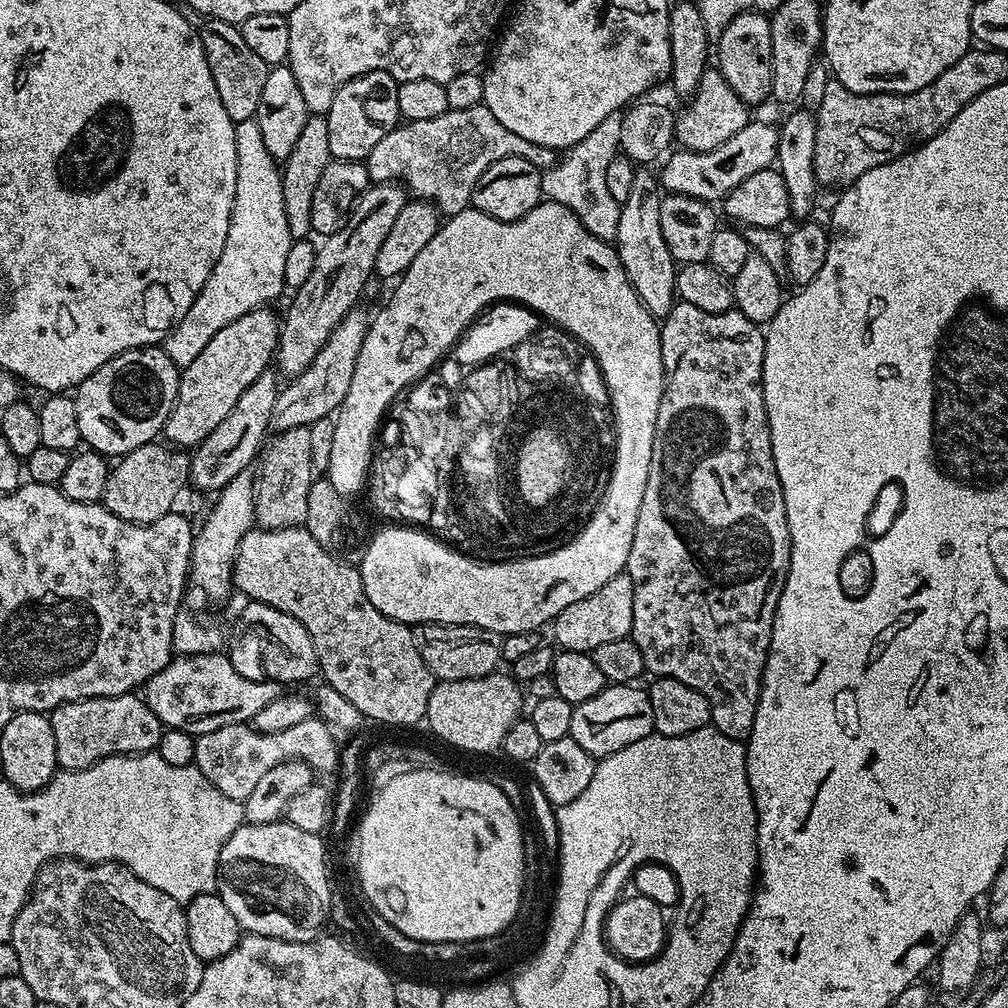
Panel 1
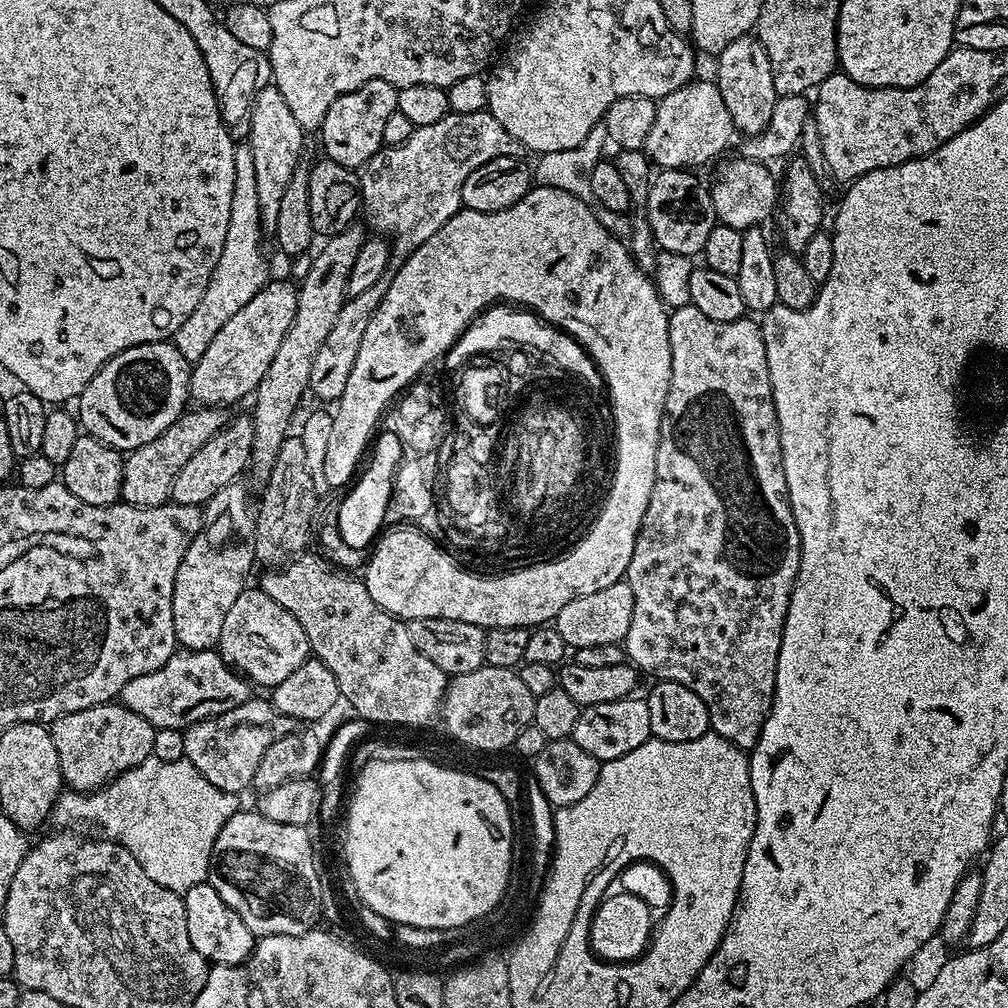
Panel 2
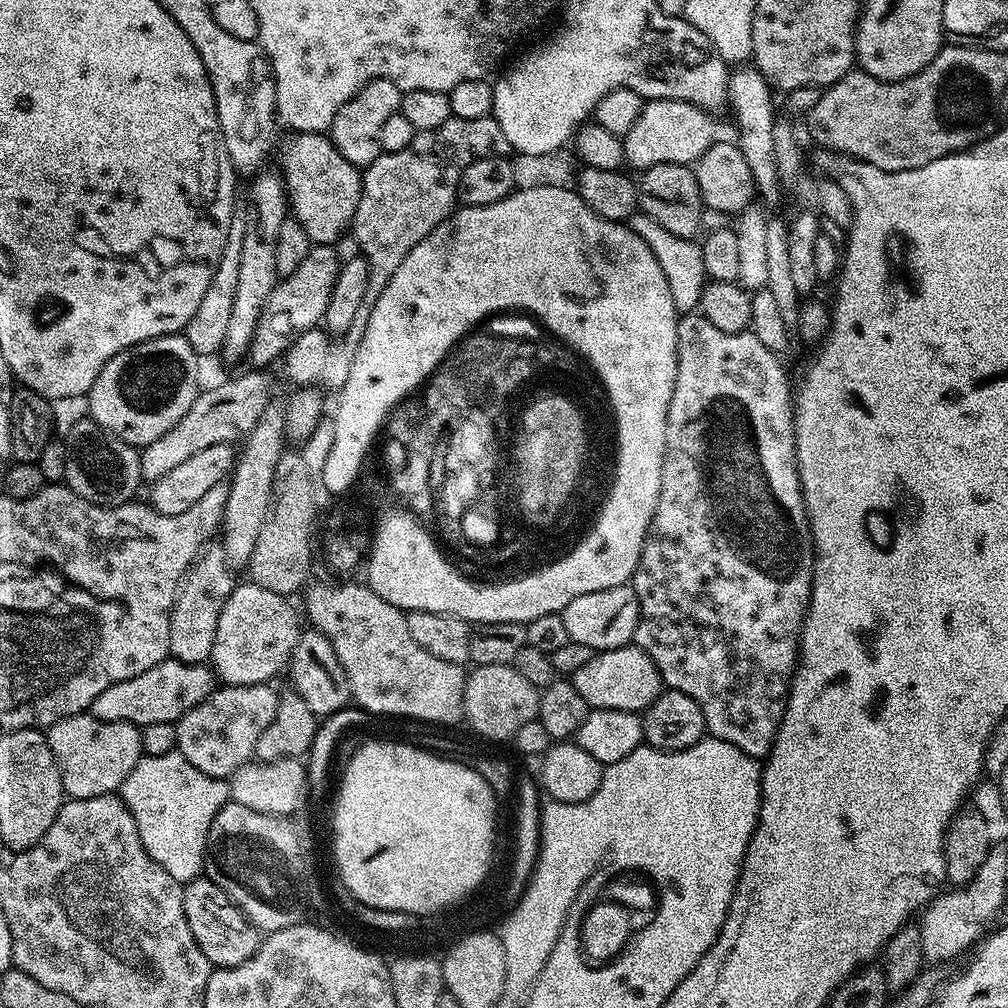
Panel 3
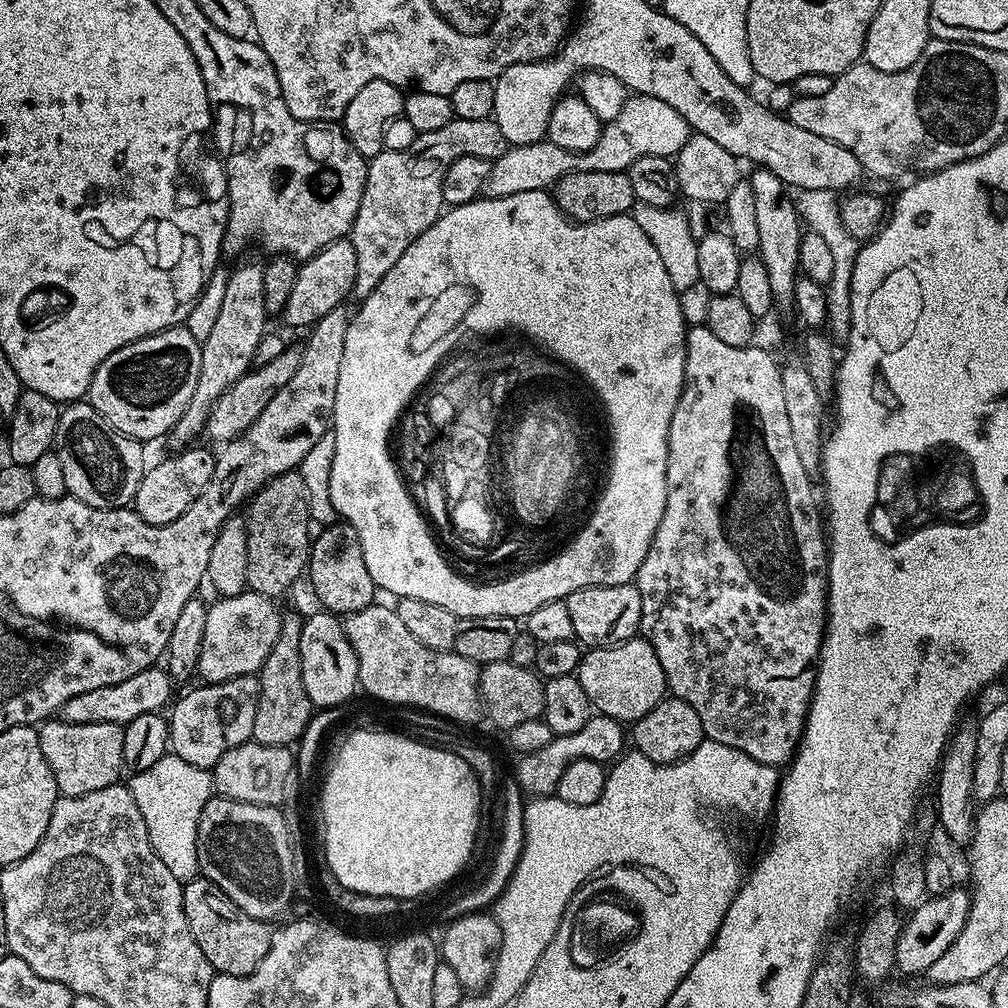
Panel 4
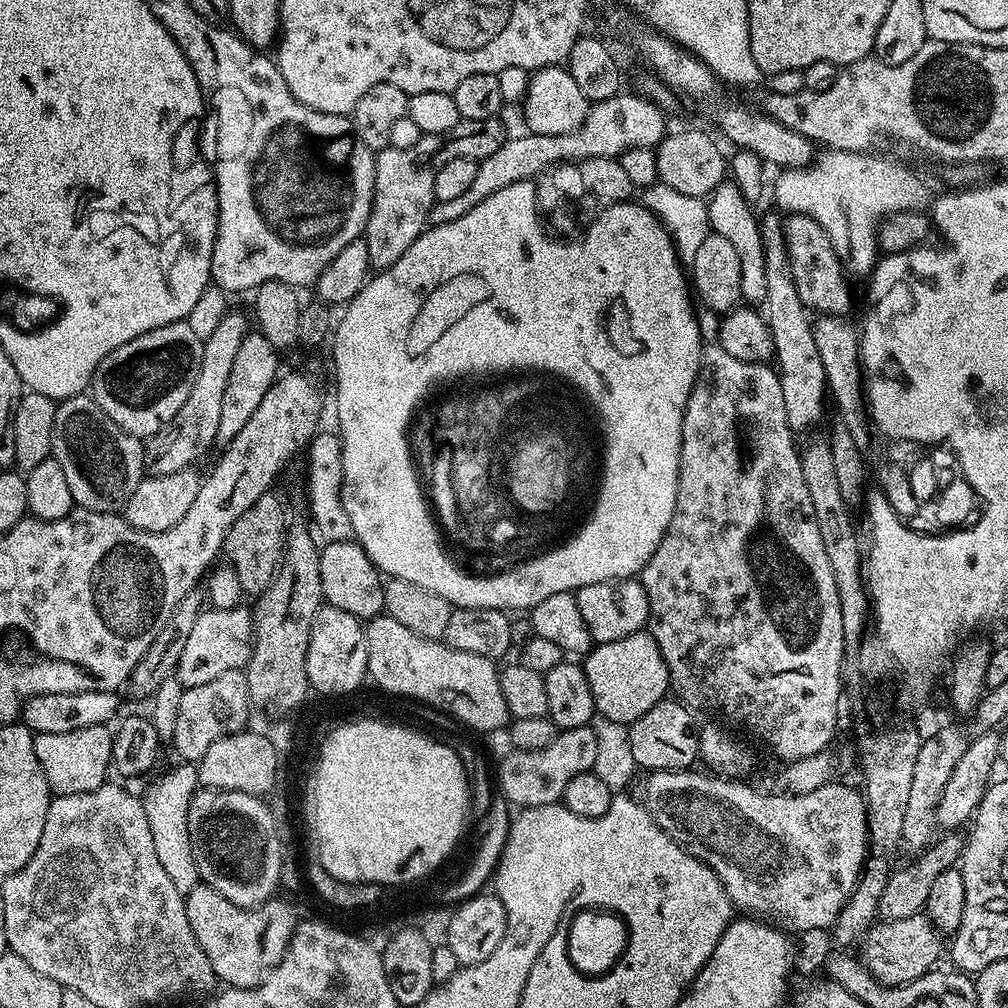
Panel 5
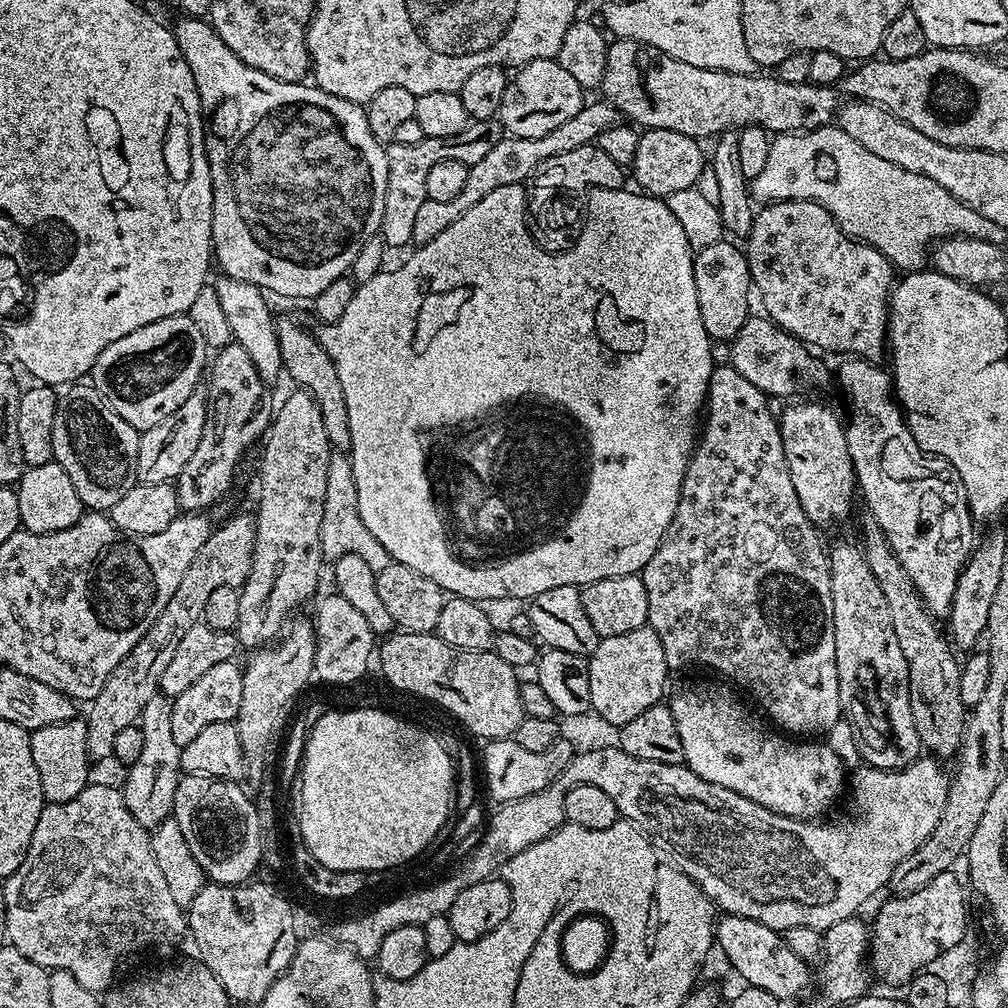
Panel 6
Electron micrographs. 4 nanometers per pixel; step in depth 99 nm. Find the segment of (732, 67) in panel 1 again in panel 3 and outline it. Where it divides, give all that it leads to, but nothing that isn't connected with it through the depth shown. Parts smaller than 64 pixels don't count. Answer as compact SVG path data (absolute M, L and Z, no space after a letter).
M740 66L728 77L727 94L732 116L736 119L736 128L740 131L738 143L746 158L746 166L750 166L750 174L756 183L756 196L765 205L773 206L772 204L779 202L780 192L782 192L773 141L773 130L778 121L777 114L772 113L774 89L757 68Z

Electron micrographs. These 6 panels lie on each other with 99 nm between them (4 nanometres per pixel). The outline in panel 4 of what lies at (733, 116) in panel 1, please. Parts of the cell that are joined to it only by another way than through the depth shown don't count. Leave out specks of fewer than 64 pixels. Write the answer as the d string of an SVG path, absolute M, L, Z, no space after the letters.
M629 95L626 106L618 118L607 121L601 127L597 145L585 152L562 150L548 139L536 144L509 146L506 154L492 160L492 169L486 180L483 195L489 200L506 198L510 194L526 194L526 190L543 192L555 186L571 172L627 172L638 158L647 156L675 157L686 146L690 135L689 117L674 110L670 102L662 102L660 96Z

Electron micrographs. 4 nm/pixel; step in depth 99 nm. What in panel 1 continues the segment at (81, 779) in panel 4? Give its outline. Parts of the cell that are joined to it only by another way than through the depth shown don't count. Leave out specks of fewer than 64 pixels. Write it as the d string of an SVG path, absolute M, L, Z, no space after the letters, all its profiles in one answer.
M131 692L66 702L50 713L50 719L54 730L57 765L69 772L94 766L94 762L102 758L157 751L166 730L158 714L150 710L143 695Z

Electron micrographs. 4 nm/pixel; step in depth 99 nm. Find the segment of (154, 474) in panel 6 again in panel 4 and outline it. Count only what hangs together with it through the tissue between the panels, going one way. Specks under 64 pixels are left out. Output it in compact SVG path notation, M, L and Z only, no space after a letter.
M258 262L258 264L240 264L237 266L236 270L232 270L228 272L228 285L226 286L226 295L222 297L222 310L218 310L218 318L214 321L214 326L210 329L210 335L208 335L205 340L201 343L200 353L202 354L202 370L198 370L198 386L194 386L194 394L190 398L190 402L186 406L186 410L182 414L182 418L178 418L178 422L172 427L172 431L170 433L170 440L173 440L174 443L183 445L185 442L183 440L188 440L192 435L195 434L196 431L203 429L208 422L208 415L210 414L210 410L214 406L214 402L218 402L218 398L222 398L222 394L226 394L226 390L230 386L234 386L234 382L238 382L238 378L242 378L247 374L250 369L253 367L256 351L258 350L258 342L262 342L262 338L266 334L266 328L264 328L264 323L267 320L270 320L270 314L266 310L266 302L264 301L264 295L262 294L262 276L264 274L264 264Z

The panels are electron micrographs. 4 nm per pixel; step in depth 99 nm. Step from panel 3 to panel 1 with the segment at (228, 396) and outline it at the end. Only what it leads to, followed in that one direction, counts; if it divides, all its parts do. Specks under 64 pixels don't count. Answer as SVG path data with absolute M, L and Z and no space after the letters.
M164 442L138 446L138 450L130 450L111 465L102 503L105 508L118 514L118 518L131 524L154 522L177 507L176 499L179 498L184 484L186 488L190 480L189 463L187 451Z

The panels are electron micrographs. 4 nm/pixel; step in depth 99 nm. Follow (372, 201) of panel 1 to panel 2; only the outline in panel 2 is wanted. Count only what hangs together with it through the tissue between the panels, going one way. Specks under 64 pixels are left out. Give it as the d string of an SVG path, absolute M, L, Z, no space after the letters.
M349 226L337 236L327 237L323 241L324 249L313 258L304 281L299 281L298 310L294 322L290 330L286 330L286 338L282 338L282 346L278 346L278 354L274 354L274 362L270 362L270 370L266 370L262 382L255 390L256 405L250 409L254 426L250 464L252 476L260 480L259 482L267 482L274 470L278 450L282 450L282 442L290 435L288 427L292 424L292 415L295 414L304 392L306 396L309 391L308 383L310 370L314 370L314 358L318 355L318 350L322 350L326 334L334 330L334 322L338 322L338 314L348 296L350 269L354 267L354 258L358 258L358 250L366 239L365 229L356 227Z

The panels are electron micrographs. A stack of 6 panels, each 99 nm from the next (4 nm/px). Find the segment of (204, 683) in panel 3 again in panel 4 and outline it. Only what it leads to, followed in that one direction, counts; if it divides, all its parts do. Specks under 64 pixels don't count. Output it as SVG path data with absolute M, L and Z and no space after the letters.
M153 666L122 682L114 682L110 686L98 686L98 690L86 690L86 694L78 694L70 698L70 702L61 706L58 716L59 719L71 724L110 722L123 726L138 718L138 714L160 712L163 704L167 705L173 699L172 689L174 689L172 677L163 667Z

